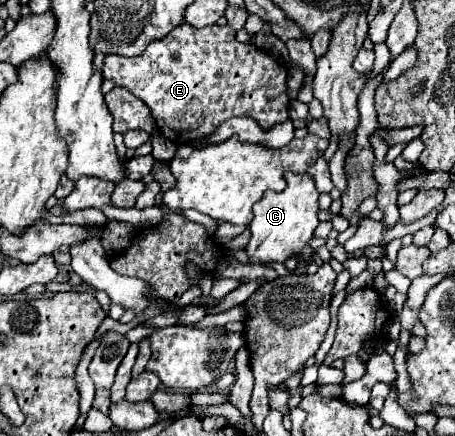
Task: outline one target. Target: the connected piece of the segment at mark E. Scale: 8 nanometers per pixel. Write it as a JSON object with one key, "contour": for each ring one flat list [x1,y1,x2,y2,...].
{"contour":[[183,23,167,37,151,41,151,45,137,57,107,55,103,63,103,77,139,97,151,109,157,129,167,139,175,141,175,145,187,145,199,137,211,135,223,121,227,121,227,117,253,117,259,125,263,125,263,129,289,119,291,99,287,95,287,69,275,61,275,57,255,49,253,43,239,43,229,25,209,25,197,29]]}

